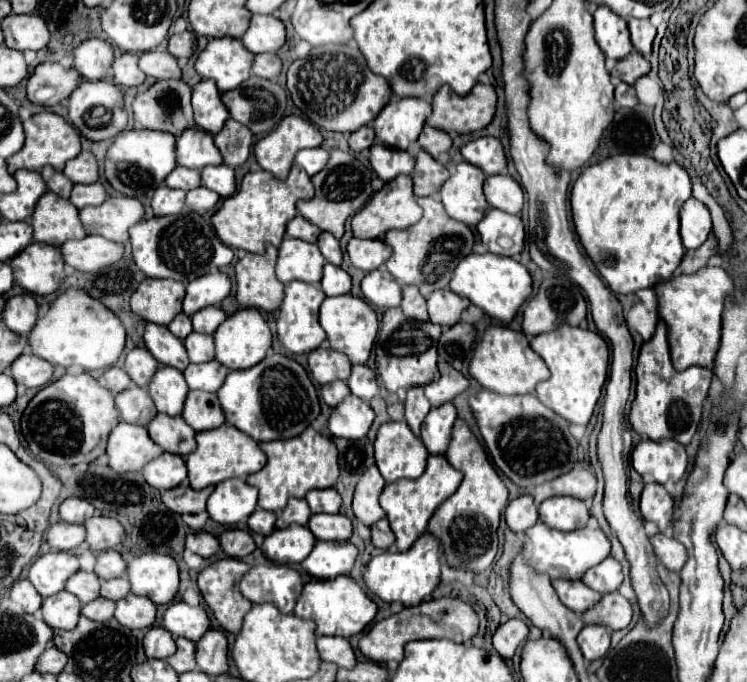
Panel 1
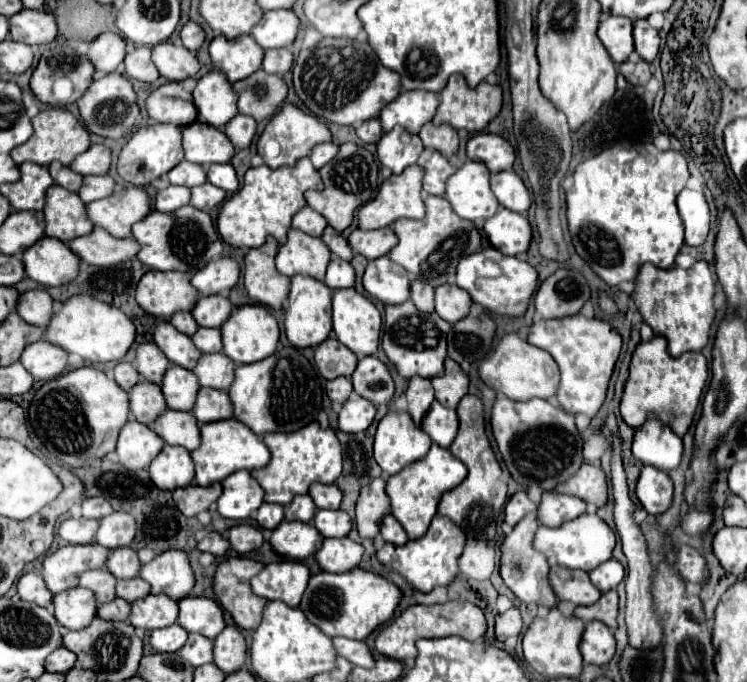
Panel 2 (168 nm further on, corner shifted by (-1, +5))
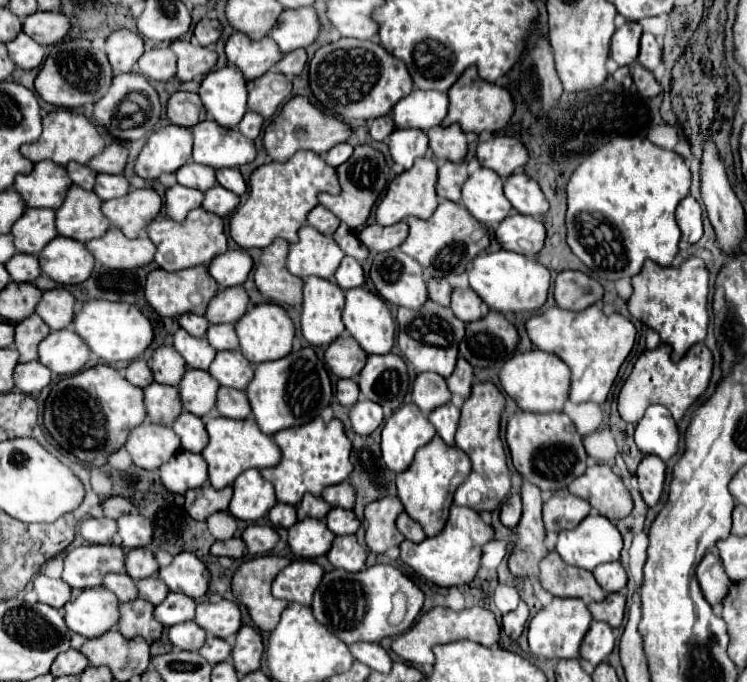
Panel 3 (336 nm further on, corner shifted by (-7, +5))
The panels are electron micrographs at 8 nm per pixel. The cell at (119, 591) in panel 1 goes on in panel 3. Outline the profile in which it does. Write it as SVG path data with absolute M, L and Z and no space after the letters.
M157 576L139 580L137 588L139 588L139 598L145 598L145 600L153 602L155 606L161 604L161 600L165 600L165 596L169 594L169 588L165 588L165 584Z

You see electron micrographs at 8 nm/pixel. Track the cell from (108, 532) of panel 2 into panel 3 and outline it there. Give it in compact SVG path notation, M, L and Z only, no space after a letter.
M125 514L117 520L117 524L119 524L119 536L125 548L147 546L153 538L153 526L141 514Z

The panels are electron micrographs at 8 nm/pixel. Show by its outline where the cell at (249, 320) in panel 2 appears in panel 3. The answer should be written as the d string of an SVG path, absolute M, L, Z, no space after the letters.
M269 302L249 308L247 314L235 324L235 330L239 336L243 356L253 364L279 360L281 356L289 354L295 338L295 324L289 318L289 314L279 304L269 304Z

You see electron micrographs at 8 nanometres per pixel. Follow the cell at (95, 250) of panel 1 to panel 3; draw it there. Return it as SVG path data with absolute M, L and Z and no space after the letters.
M119 228L107 230L103 238L87 242L97 262L111 270L131 270L153 262L155 244L149 238L127 238Z

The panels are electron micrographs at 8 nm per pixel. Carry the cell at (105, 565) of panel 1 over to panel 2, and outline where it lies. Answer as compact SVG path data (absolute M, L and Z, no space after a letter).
M115 548L111 550L105 568L115 576L115 578L135 578L139 572L139 558L133 548Z

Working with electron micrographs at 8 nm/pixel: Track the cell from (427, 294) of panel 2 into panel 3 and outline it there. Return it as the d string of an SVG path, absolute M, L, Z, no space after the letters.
M431 278L429 280L429 298L441 306L449 306L451 302L451 286L443 278Z

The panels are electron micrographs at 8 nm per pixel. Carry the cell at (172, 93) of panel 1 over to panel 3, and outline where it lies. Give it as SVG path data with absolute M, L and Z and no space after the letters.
M175 92L167 102L167 118L177 126L185 126L185 128L195 126L201 120L199 118L201 112L203 112L203 104L199 96L191 92Z

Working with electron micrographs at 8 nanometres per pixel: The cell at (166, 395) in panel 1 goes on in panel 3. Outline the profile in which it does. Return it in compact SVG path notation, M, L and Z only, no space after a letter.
M187 368L185 376L179 382L179 396L183 408L199 418L207 416L211 410L215 410L219 386L221 384L217 384L217 380L209 376L209 372Z

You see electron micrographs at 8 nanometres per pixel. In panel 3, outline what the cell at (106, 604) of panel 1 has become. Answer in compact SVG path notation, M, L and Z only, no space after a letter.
M133 600L121 604L121 620L119 620L119 632L125 638L141 636L145 640L159 640L163 634L163 624L153 620L153 604L147 600Z

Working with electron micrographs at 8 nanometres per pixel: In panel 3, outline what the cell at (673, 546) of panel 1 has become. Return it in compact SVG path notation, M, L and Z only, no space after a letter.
M707 552L697 568L697 578L707 602L711 606L721 606L729 594L729 576L723 570L721 558L717 558L713 552Z

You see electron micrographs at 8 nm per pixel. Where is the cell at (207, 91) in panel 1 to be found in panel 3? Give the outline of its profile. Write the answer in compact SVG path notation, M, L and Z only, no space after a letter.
M225 66L209 72L199 90L207 114L223 128L235 128L247 112L245 76L237 66Z

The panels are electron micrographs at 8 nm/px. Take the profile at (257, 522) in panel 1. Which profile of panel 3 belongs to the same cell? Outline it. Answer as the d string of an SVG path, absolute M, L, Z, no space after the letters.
M277 502L277 504L269 510L269 520L273 522L273 526L291 528L291 526L297 522L297 516L295 516L295 506Z

